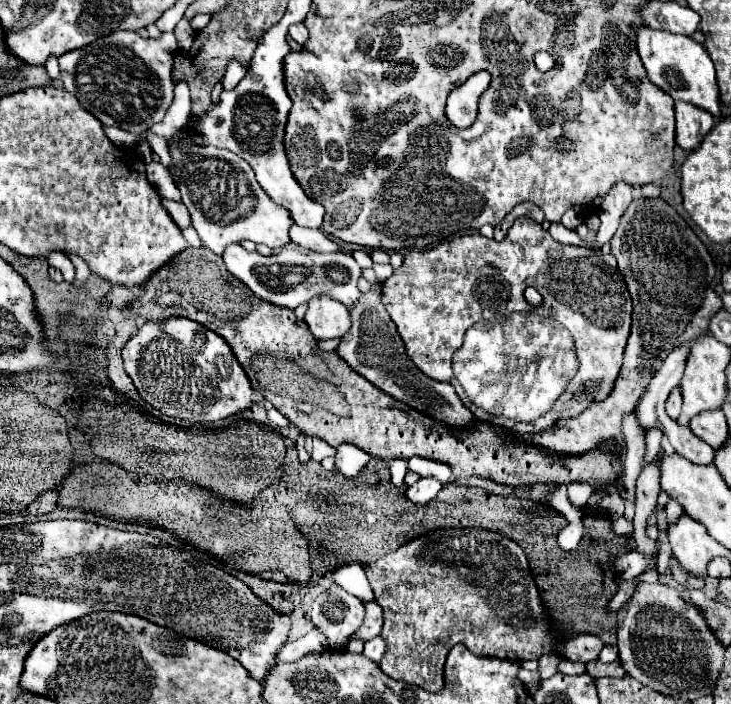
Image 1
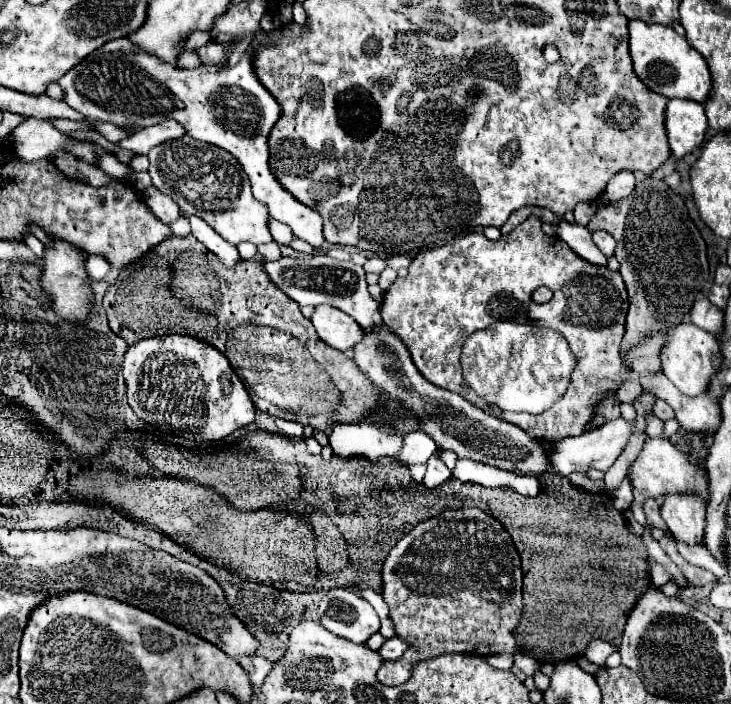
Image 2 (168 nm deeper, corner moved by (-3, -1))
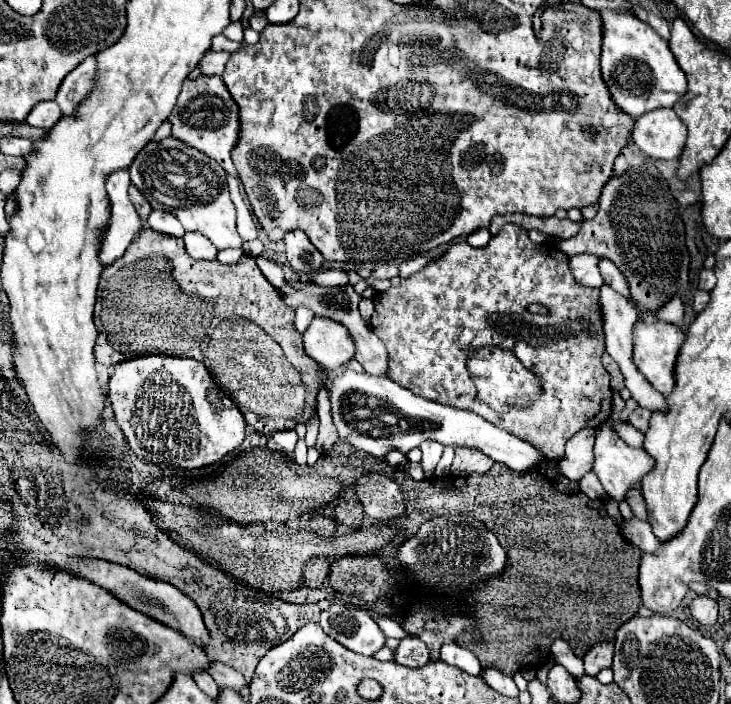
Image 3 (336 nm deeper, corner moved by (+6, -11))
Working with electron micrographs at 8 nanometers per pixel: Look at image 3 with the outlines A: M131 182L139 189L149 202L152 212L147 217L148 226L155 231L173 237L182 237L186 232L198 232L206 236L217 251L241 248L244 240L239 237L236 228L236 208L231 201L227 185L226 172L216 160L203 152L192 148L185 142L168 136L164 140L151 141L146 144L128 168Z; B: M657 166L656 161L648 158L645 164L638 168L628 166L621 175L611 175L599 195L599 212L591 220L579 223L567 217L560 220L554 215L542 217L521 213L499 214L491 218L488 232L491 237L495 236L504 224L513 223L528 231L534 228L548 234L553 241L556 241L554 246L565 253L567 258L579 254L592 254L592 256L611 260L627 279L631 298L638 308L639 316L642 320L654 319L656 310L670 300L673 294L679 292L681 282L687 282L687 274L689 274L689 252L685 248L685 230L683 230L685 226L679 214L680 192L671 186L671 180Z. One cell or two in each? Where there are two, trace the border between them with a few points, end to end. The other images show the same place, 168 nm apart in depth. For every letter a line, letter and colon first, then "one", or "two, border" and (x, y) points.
A: two, border (152, 210), (162, 209), (168, 211), (186, 230)
B: two, border (580, 223), (577, 233), (570, 237), (559, 238), (556, 241)

